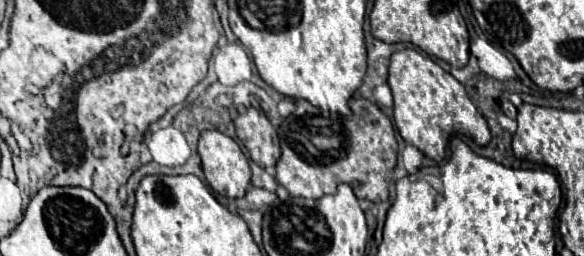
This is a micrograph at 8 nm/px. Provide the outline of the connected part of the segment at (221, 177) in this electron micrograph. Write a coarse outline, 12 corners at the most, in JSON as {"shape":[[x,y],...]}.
{"shape":[[208,129],[198,153],[216,193],[244,197],[252,173],[232,137]]}

